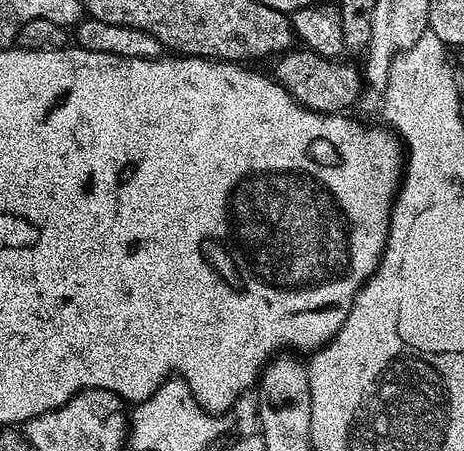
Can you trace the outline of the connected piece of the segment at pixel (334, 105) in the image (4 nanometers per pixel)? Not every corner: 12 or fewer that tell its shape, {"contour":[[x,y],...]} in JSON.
{"contour":[[284,52],[273,79],[303,108],[343,114],[360,103],[360,69]]}

